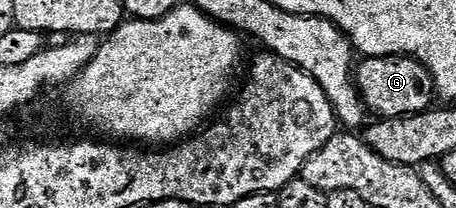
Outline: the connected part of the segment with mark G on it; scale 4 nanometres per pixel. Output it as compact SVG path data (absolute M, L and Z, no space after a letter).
M362 57L356 65L356 84L367 110L379 118L416 115L436 101L432 75L415 57Z

